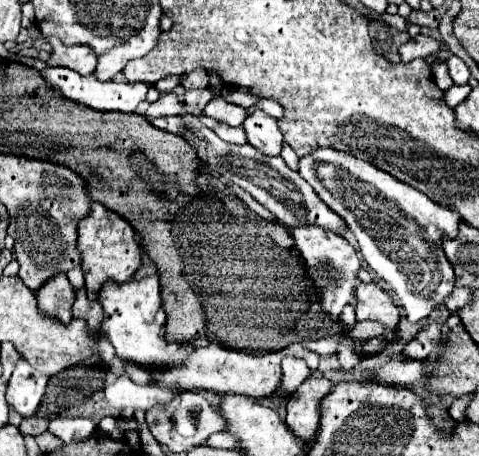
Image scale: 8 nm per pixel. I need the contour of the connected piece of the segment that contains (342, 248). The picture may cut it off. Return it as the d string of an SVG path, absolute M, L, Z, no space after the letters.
M298 227L292 231L292 237L296 241L296 247L306 263L306 271L318 289L322 301L320 307L324 313L328 313L334 321L340 317L342 309L346 305L354 303L356 295L356 279L358 279L358 269L360 269L360 259L354 251L354 247L340 235L332 235L322 231L320 227Z

